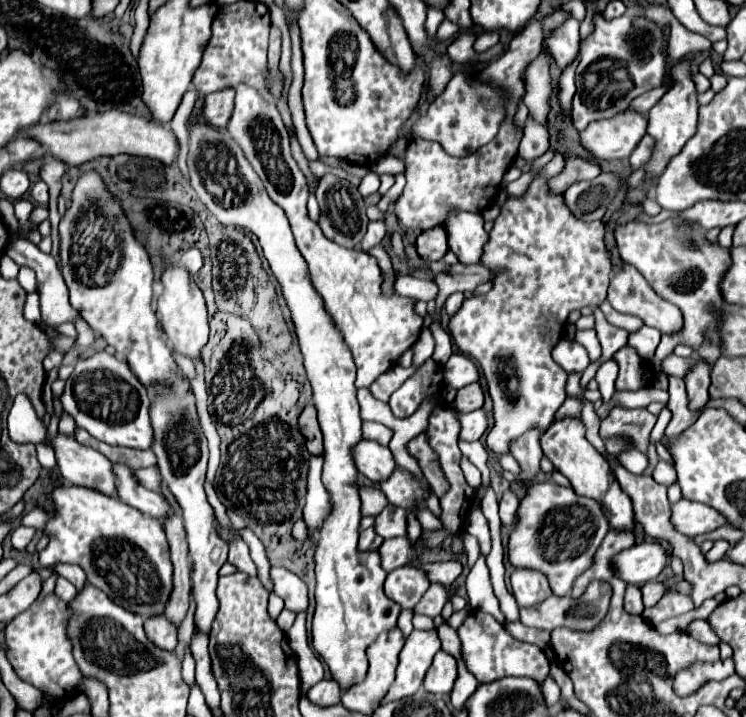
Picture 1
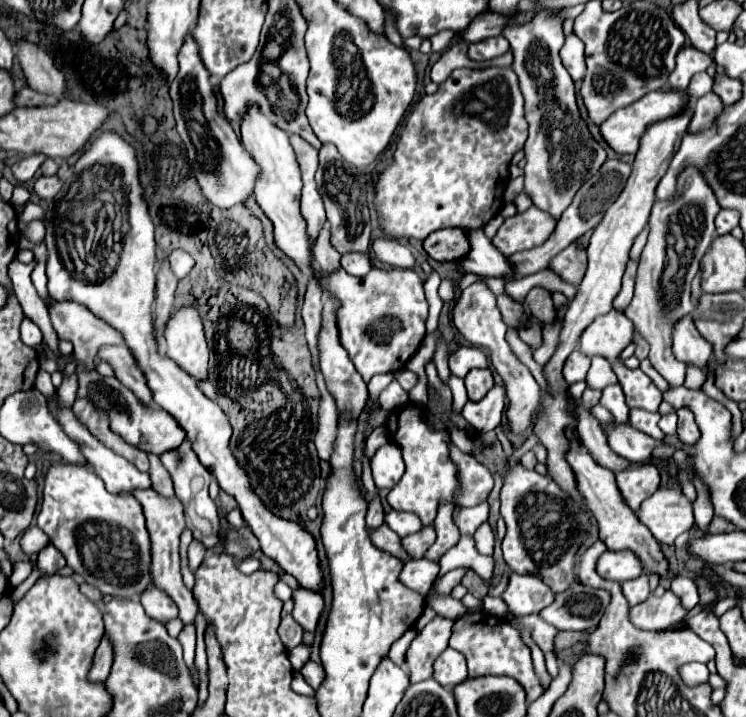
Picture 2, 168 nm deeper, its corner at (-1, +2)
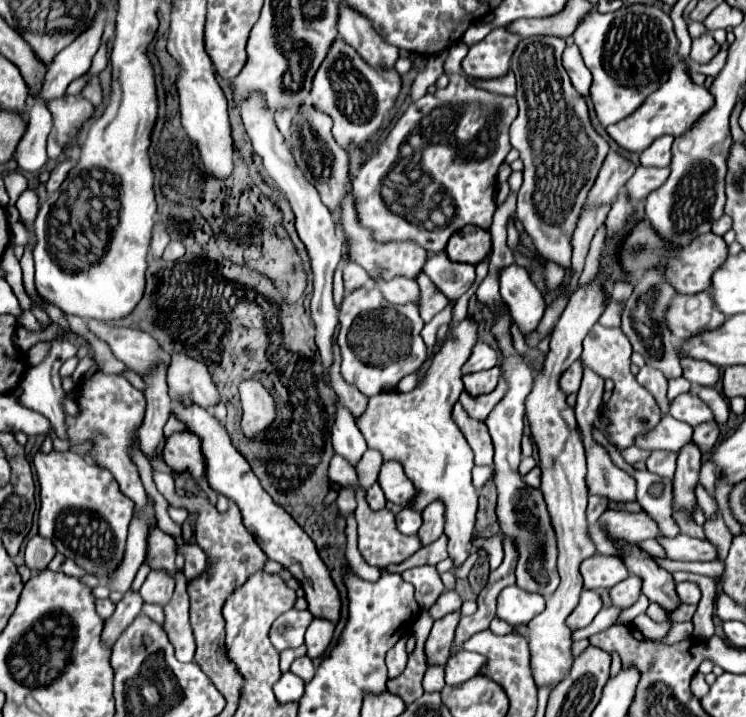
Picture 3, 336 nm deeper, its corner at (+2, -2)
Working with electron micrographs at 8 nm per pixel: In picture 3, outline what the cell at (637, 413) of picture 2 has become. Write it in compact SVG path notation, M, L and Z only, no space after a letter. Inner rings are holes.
M665 414L655 430L637 438L637 446L643 450L671 450L679 452L693 436L693 428Z

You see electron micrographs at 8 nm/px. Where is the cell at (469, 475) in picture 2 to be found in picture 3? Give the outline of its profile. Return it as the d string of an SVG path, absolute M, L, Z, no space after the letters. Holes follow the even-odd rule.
M475 466L473 468L473 484L477 490L483 488L483 484L493 476L493 466Z

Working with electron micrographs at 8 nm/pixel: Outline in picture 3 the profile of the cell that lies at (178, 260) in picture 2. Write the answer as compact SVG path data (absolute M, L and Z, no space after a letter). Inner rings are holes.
M173 240L173 242L171 242L167 248L165 248L165 254L163 254L163 258L165 258L165 260L171 260L171 262L175 262L175 260L179 260L183 254L185 254L185 246L183 246L181 242Z

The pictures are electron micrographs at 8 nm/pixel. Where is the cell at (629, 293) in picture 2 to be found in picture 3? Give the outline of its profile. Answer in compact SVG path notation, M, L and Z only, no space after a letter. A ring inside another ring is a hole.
M611 302L607 308L605 308L605 312L601 314L601 326L607 326L607 328L619 328L619 324L621 324L621 304L617 304L617 302Z

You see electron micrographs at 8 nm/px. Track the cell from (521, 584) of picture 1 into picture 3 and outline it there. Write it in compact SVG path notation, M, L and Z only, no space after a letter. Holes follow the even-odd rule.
M515 584L503 588L497 598L497 618L505 620L507 624L527 624L533 620L533 616L543 612L543 608L545 600L541 594L525 592Z

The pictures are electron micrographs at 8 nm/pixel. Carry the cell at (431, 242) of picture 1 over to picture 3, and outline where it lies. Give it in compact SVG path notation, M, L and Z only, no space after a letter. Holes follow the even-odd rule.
M465 226L451 236L445 252L455 262L467 262L477 266L491 254L491 234L483 228Z

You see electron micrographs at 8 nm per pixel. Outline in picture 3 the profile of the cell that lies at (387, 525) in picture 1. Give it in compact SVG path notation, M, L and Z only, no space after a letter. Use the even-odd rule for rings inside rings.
M403 508L397 514L397 528L405 534L417 534L417 530L421 528L423 520L421 520L421 512L413 512L411 508Z

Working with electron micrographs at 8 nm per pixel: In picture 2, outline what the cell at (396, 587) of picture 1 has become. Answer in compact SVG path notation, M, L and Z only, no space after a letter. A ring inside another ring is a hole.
M426 558L410 560L408 564L404 564L404 568L400 572L400 582L406 588L426 596L426 592L430 590L432 582L438 576L438 570L440 570L440 566L436 562L432 562L432 560L426 560Z

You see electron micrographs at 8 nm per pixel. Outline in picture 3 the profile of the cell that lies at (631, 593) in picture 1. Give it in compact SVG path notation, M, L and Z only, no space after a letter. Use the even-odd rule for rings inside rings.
M629 574L629 578L619 582L617 586L609 588L611 606L617 606L617 608L633 606L639 596L641 596L641 578L633 576L633 574Z

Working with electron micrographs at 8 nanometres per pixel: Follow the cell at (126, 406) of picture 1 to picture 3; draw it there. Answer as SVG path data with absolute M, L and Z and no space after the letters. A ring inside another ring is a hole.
M175 432L165 440L165 464L175 472L187 472L193 478L205 476L205 456L201 452L201 438L193 432Z

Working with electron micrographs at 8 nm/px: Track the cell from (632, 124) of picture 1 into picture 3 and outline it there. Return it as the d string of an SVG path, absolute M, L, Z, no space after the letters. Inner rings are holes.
M679 60L673 66L669 80L657 92L653 92L653 96L649 96L649 100L645 100L645 104L641 104L641 108L633 112L633 116L627 116L625 120L619 120L617 124L607 126L607 132L621 148L631 150L631 152L643 152L655 138L663 134L669 134L669 136L685 134L711 108L713 108L711 92L703 86L697 86L691 80L689 66Z

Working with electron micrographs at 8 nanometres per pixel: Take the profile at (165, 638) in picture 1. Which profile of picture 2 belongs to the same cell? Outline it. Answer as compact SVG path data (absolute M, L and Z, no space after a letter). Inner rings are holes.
M150 588L150 590L142 592L140 602L142 602L144 610L148 612L148 616L152 616L154 620L160 620L160 624L168 624L170 620L178 618L176 604L160 588Z

